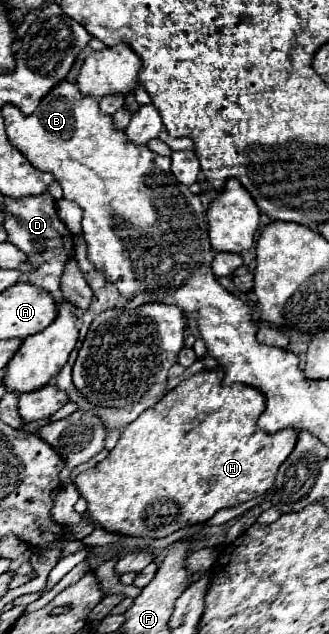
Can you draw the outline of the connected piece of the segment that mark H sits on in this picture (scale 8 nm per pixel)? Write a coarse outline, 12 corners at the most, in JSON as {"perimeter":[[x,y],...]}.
{"perimeter":[[183,379],[77,475],[105,531],[167,537],[265,495],[297,439]]}

